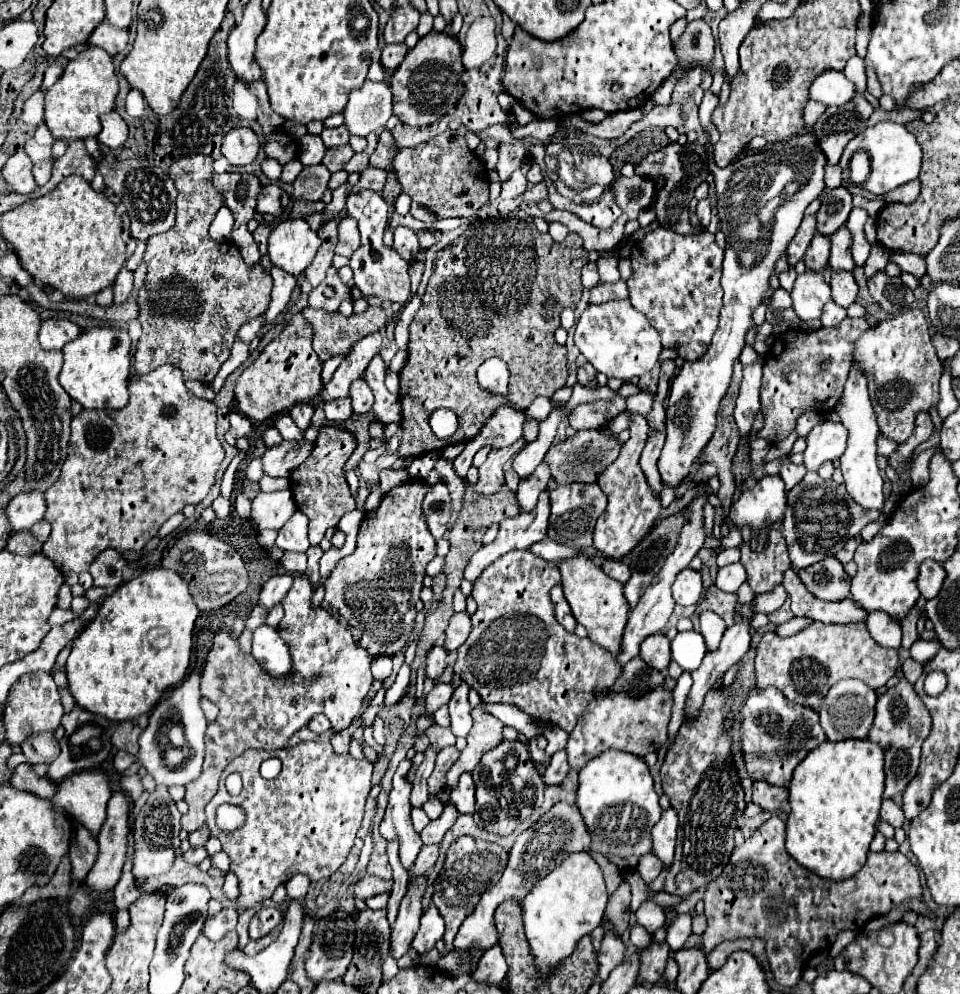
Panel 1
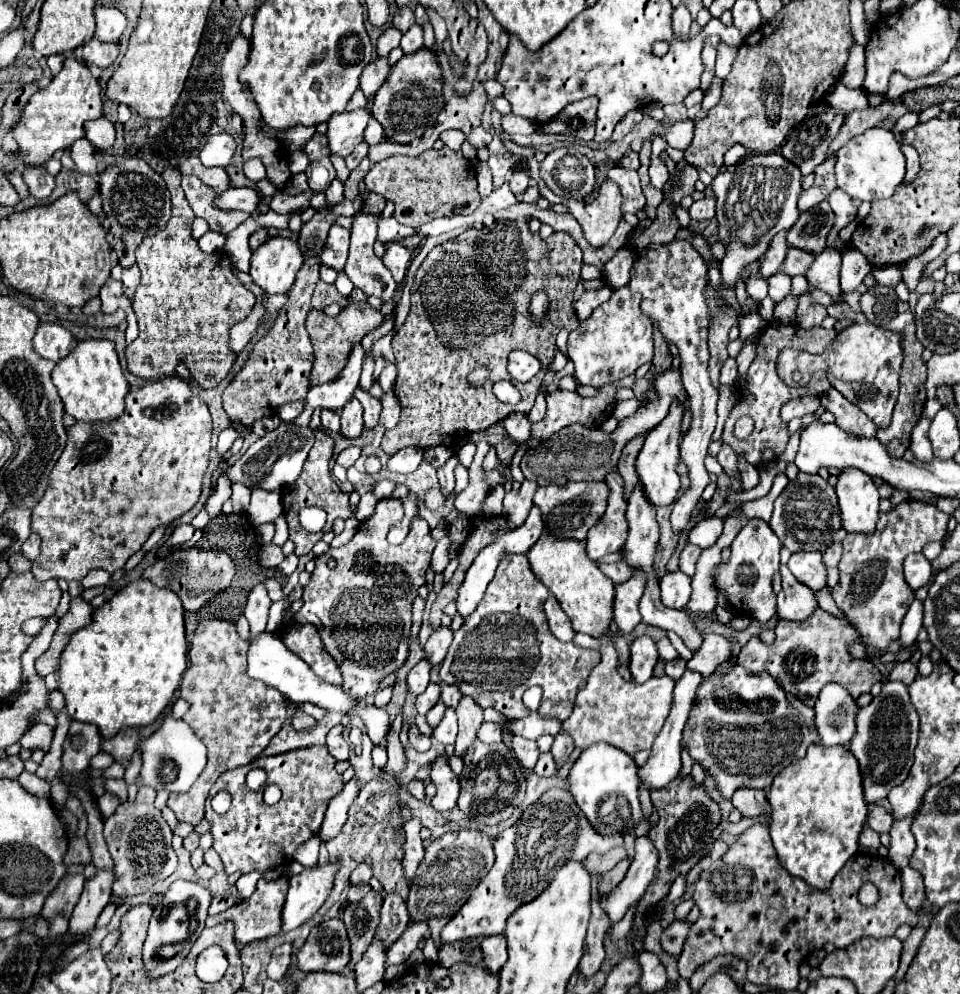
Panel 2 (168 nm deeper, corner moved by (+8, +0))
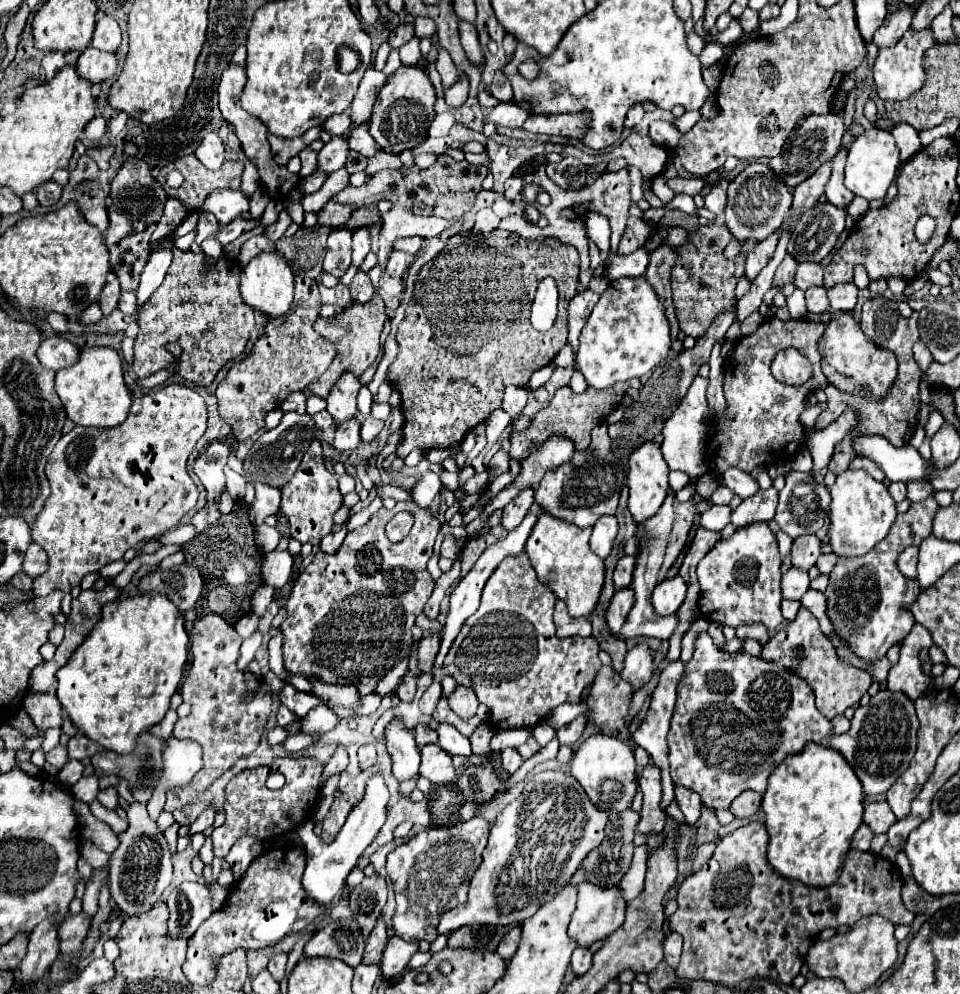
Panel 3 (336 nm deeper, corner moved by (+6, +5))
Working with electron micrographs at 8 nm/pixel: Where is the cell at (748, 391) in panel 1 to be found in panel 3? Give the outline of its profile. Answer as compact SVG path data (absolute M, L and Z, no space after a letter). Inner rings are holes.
M728 467L722 475L720 475L722 485L726 485L728 489L732 489L736 495L740 495L742 499L752 497L760 487L758 483L750 477L750 473L744 473L738 467Z

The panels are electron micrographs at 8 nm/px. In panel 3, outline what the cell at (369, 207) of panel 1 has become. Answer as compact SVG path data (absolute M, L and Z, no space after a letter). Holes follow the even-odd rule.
M356 229L352 235L352 265L360 267L368 253L370 253L370 231Z

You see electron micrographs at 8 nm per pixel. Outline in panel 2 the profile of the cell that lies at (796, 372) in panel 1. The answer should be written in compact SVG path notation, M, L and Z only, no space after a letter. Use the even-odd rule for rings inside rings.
M768 322L766 328L760 332L758 336L758 342L756 342L756 358L752 362L752 366L748 368L748 374L746 374L746 386L748 386L748 396L744 398L740 394L738 402L734 404L732 412L728 414L728 420L726 420L726 426L724 426L724 434L722 434L722 440L724 444L728 444L738 458L744 458L748 460L750 464L758 466L758 464L766 464L770 460L774 460L776 456L780 456L789 441L788 425L780 418L780 406L788 400L794 400L798 396L822 396L824 392L830 390L830 382L826 378L824 372L816 372L810 380L808 386L804 388L788 388L776 374L776 358L780 354L782 348L802 348L810 354L822 354L824 348L836 338L836 330L824 330L824 328L818 328L816 330L802 330L800 326L796 324L778 324L778 322ZM740 416L750 416L754 420L754 430L752 434L746 438L746 440L738 440L734 434L732 434L732 428L734 428L734 422L740 418Z

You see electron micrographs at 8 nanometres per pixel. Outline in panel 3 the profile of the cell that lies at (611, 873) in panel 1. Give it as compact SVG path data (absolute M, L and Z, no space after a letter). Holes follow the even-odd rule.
M578 947L574 953L572 953L572 961L570 961L570 967L576 975L584 975L590 967L592 967L592 957L594 953L590 951L590 947Z

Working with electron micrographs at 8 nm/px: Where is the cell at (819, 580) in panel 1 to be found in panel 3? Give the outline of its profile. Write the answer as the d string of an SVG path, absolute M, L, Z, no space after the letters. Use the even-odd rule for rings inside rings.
M806 535L806 537L798 537L792 543L792 567L808 571L810 567L816 565L816 559L820 557L820 547L822 541L816 535Z

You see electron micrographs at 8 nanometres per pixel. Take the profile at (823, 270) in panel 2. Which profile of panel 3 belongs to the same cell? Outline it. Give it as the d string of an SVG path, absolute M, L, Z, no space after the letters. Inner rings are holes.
M800 263L794 285L800 289L808 289L812 285L824 285L822 281L822 265L820 263Z

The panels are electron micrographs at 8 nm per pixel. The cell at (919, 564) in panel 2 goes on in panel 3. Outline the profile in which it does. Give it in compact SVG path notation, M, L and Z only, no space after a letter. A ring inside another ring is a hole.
M908 547L906 551L900 553L898 569L902 571L902 575L906 575L908 579L914 579L916 577L916 565L918 565L918 547Z

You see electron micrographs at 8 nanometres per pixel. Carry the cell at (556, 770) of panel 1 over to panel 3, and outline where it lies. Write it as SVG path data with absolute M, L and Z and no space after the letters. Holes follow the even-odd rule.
M580 715L574 721L570 721L568 725L564 725L562 729L558 729L556 739L560 741L560 745L572 745L572 743L576 743L580 739L584 727L586 727L586 719Z

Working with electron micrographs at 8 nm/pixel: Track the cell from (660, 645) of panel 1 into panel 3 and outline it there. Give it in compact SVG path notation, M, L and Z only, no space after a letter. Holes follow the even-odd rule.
M640 643L628 651L624 659L624 669L620 675L624 681L634 685L634 689L640 689L650 681L652 671L654 671L652 649L646 643Z

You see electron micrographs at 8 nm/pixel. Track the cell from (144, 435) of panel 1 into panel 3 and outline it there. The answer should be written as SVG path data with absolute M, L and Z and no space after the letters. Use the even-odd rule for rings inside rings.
M170 383L162 389L136 397L132 401L130 415L122 425L110 429L76 425L56 443L46 463L46 477L52 493L30 527L32 539L48 553L46 573L34 577L34 595L44 597L52 589L68 593L72 587L80 585L86 573L100 571L104 565L122 559L126 549L136 547L146 539L162 537L196 507L198 487L186 471L186 461L196 441L206 431L206 419L206 401L194 389Z

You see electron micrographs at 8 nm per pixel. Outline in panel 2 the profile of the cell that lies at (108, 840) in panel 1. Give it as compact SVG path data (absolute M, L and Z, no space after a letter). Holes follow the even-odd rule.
M98 870L92 880L86 882L84 892L80 896L80 902L76 904L72 918L70 918L70 934L86 934L96 926L96 918L104 910L104 906L110 902L112 896L112 872L110 870Z

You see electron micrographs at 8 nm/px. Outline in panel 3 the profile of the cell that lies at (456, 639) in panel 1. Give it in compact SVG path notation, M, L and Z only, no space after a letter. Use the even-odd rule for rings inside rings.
M432 633L424 639L420 639L420 647L418 647L418 667L422 673L430 673L436 661L440 649L440 633Z

